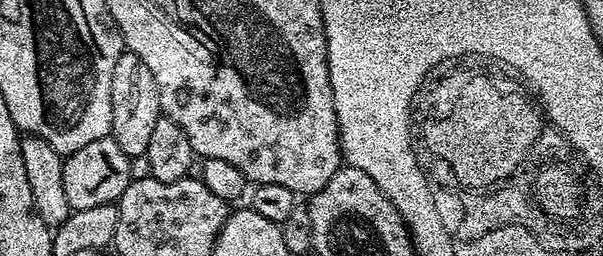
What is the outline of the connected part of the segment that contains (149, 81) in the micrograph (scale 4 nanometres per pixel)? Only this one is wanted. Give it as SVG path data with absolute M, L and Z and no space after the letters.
M131 52L121 54L119 63L115 63L115 71L111 75L111 136L119 147L131 159L144 158L147 143L155 128L155 123L163 116L159 103L159 87L155 87L155 79L151 71L147 71L147 63L139 59L139 55Z

